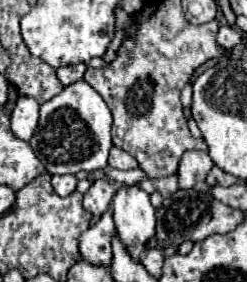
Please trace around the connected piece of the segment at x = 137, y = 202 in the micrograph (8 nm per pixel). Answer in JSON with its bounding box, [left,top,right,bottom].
[111,185,157,259]

